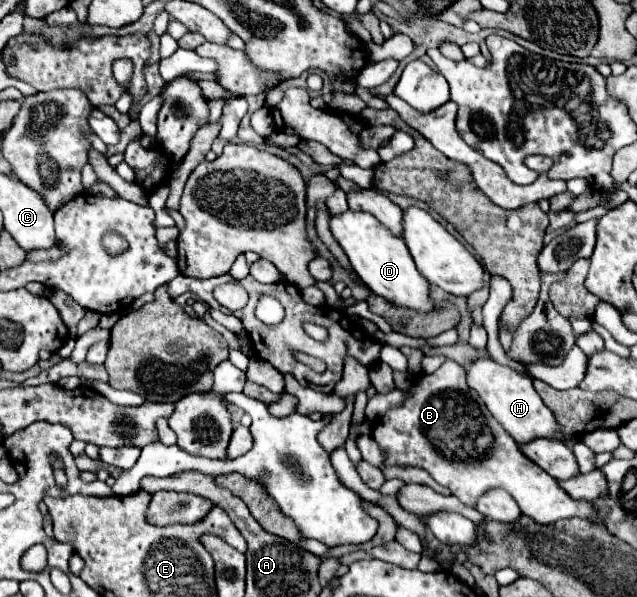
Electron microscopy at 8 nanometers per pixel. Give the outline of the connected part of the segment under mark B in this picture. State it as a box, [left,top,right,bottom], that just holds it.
[372,360,604,524]

